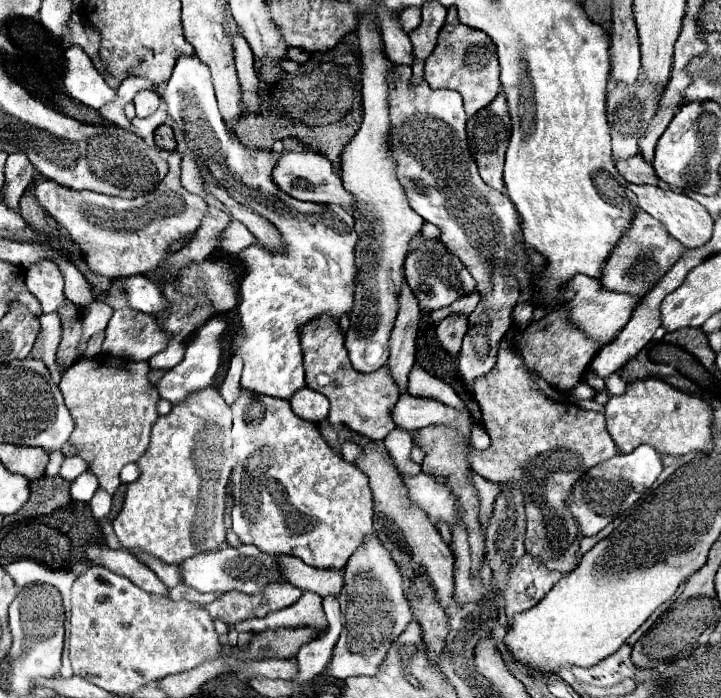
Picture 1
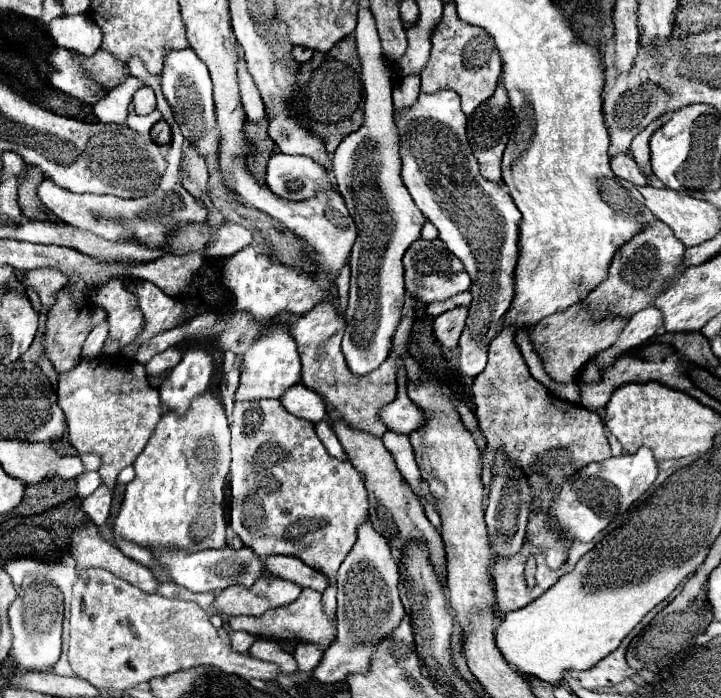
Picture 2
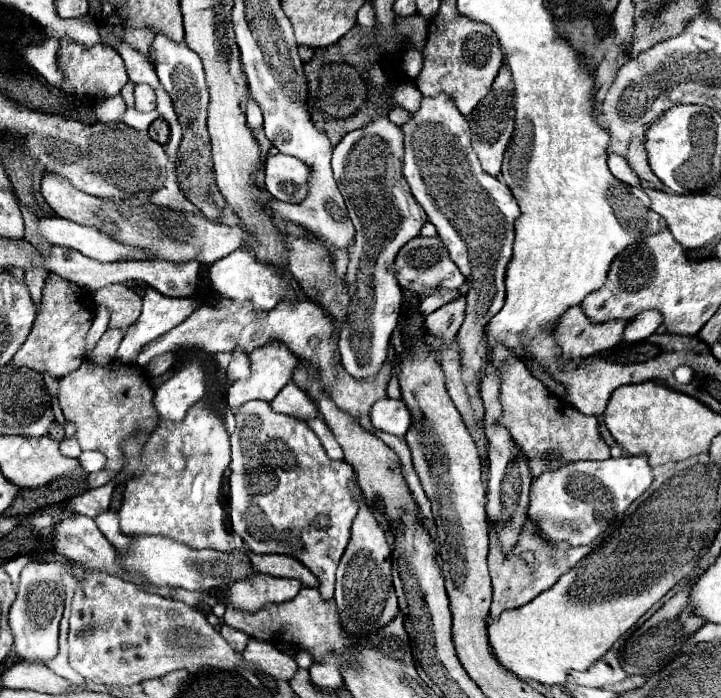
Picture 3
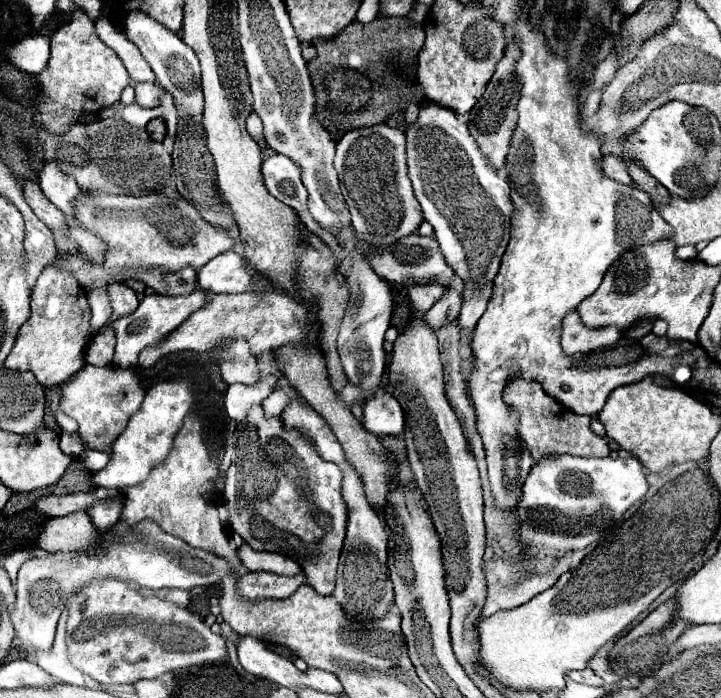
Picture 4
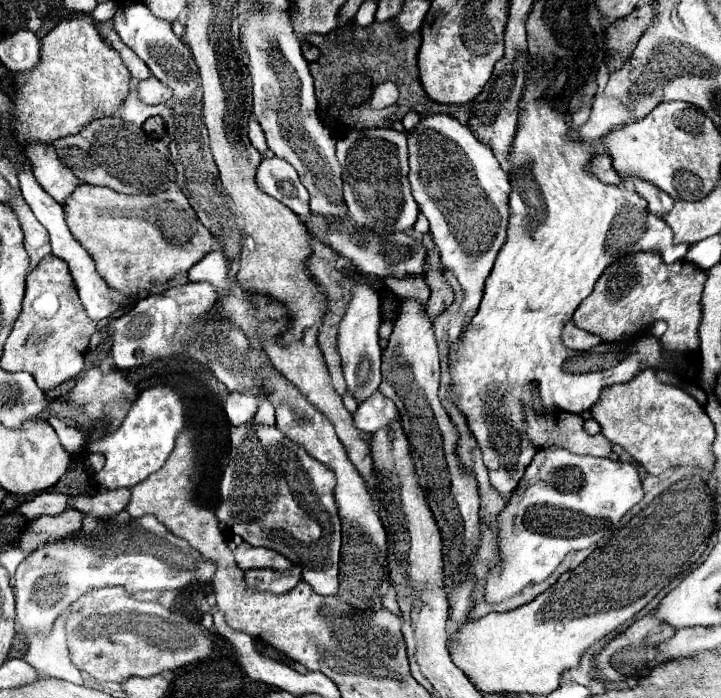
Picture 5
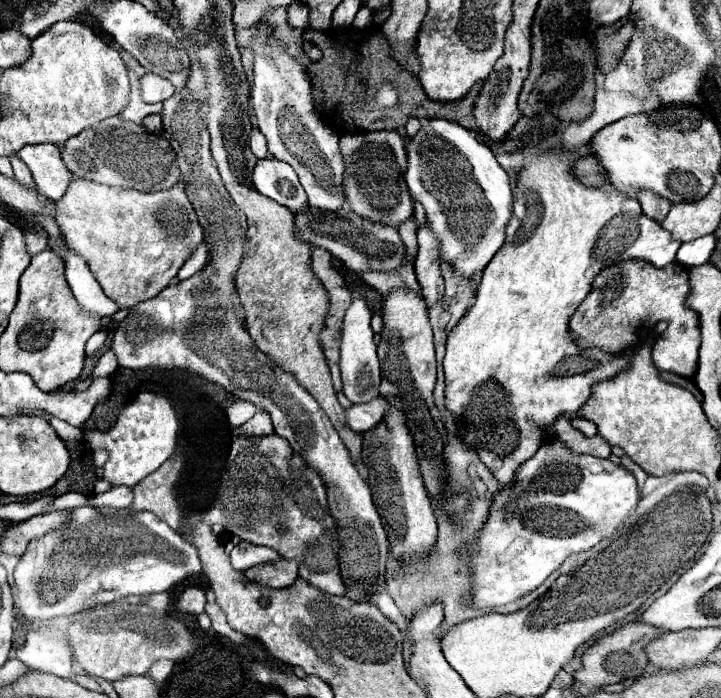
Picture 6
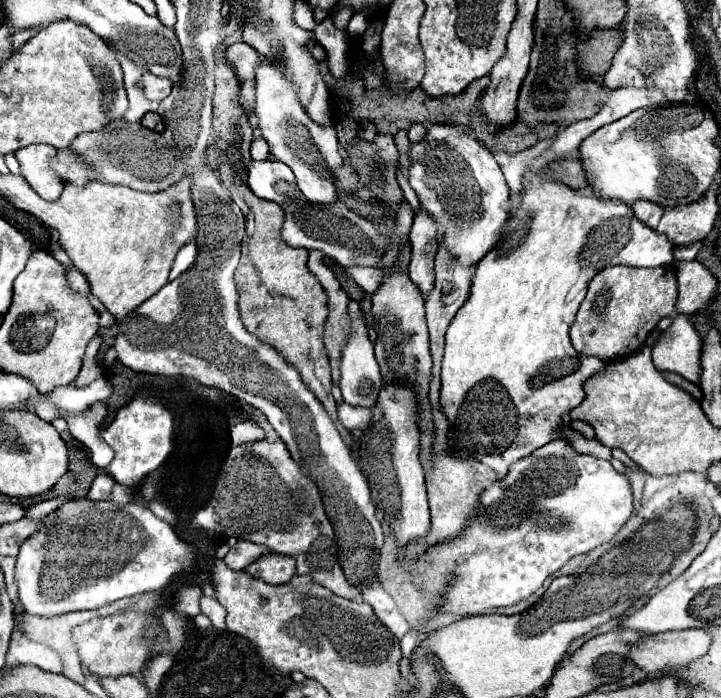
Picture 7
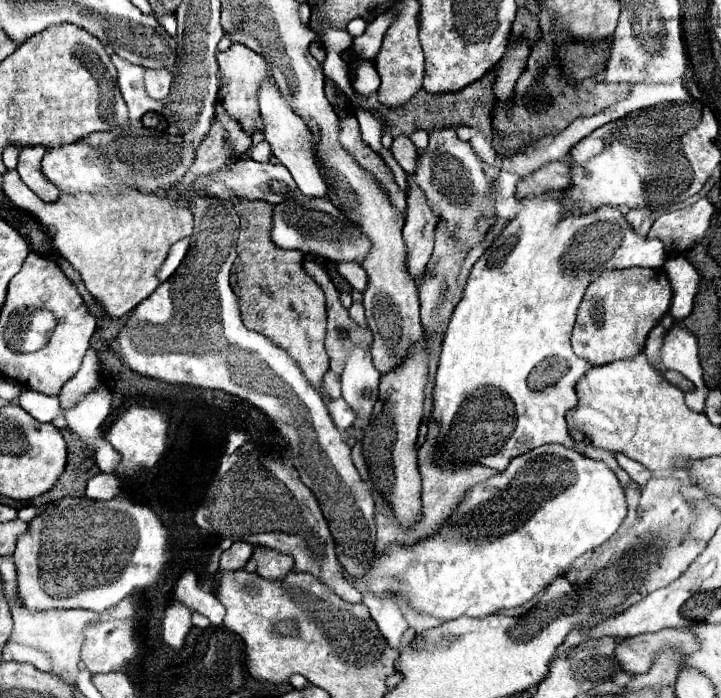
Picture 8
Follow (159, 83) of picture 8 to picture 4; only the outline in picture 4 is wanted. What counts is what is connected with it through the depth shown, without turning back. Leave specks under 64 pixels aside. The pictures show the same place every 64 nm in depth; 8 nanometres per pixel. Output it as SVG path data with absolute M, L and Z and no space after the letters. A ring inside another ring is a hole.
M140 82L136 84L136 102L142 108L156 108L160 104L160 86L150 84L150 82Z

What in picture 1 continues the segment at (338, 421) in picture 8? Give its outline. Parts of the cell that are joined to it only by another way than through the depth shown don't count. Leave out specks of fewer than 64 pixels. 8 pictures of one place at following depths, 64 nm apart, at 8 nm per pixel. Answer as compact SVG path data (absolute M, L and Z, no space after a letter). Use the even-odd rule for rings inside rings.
M410 394L399 396L398 404L392 410L392 418L398 428L408 432L420 430L430 424L442 424L468 438L472 430L472 416L468 412L460 412L432 398L414 398Z

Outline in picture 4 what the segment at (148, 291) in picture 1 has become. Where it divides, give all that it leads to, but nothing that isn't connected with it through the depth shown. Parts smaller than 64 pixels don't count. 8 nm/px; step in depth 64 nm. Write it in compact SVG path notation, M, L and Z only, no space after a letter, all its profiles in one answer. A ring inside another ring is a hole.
M194 290L188 296L162 296L162 294L148 294L142 298L138 310L122 320L116 320L112 326L116 330L116 352L114 364L122 368L138 366L138 354L146 346L160 344L176 326L180 326L192 312L200 310L208 302L204 290Z

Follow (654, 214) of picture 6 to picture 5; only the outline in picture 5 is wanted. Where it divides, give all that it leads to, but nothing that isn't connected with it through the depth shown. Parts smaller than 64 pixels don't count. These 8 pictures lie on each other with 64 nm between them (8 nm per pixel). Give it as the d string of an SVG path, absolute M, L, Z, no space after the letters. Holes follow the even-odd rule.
M632 178L632 182L634 182L636 192L648 200L648 210L650 212L654 212L656 216L664 216L666 212L672 210L674 200L666 192L662 192L660 188L654 188L654 184L648 184L646 180Z

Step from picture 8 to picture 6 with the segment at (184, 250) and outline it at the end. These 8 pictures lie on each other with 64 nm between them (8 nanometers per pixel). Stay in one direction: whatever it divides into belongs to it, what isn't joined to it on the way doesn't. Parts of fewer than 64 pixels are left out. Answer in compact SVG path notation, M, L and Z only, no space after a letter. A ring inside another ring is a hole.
M200 246L188 260L186 260L186 264L182 266L182 270L178 272L178 280L186 280L188 276L196 276L196 274L200 274L206 266L210 264L210 250L206 248L206 246Z

